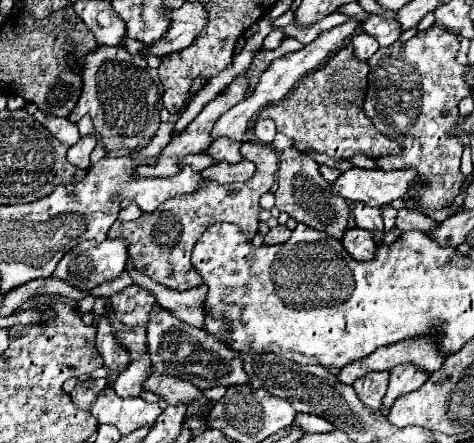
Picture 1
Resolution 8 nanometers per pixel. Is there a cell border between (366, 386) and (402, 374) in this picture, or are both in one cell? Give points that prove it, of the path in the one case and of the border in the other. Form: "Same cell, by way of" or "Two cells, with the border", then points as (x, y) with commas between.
Two cells, with the border (380, 410), (383, 397), (385, 396), (387, 390), (390, 372)

